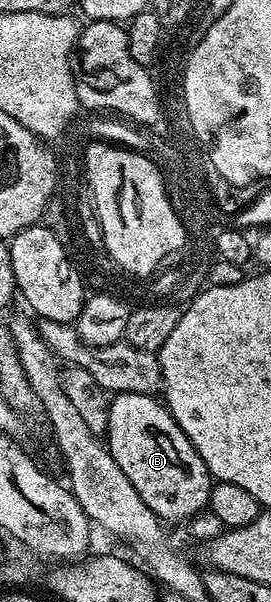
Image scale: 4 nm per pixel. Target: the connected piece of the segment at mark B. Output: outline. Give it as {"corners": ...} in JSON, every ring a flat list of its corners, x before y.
{"corners":[[138,393,115,396,109,405,106,446,114,461,118,461,118,469,134,485,138,497,165,524,183,524,207,508,214,480,186,433,182,433,159,398]]}

